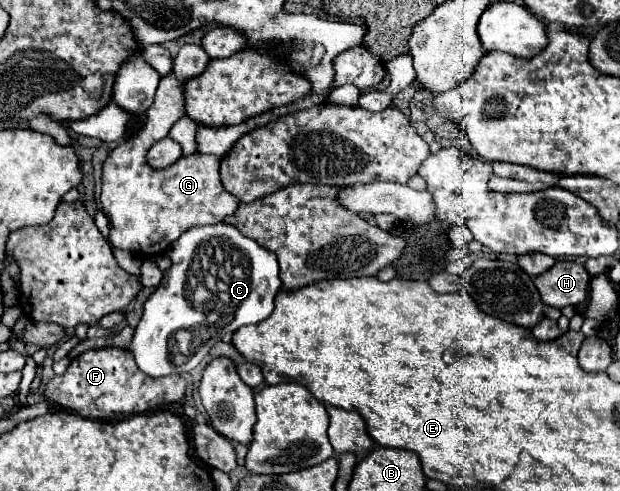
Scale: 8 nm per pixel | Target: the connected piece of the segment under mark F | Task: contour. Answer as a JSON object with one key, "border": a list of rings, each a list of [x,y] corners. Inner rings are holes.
{"border":[[[101,347],[71,359],[65,375],[53,377],[51,383],[45,387],[45,399],[51,399],[53,403],[67,407],[83,417],[107,419],[115,413],[135,415],[159,409],[173,401],[181,401],[185,395],[185,385],[187,383],[181,375],[157,379],[143,375],[143,371],[139,371],[133,355],[127,349]]]}

